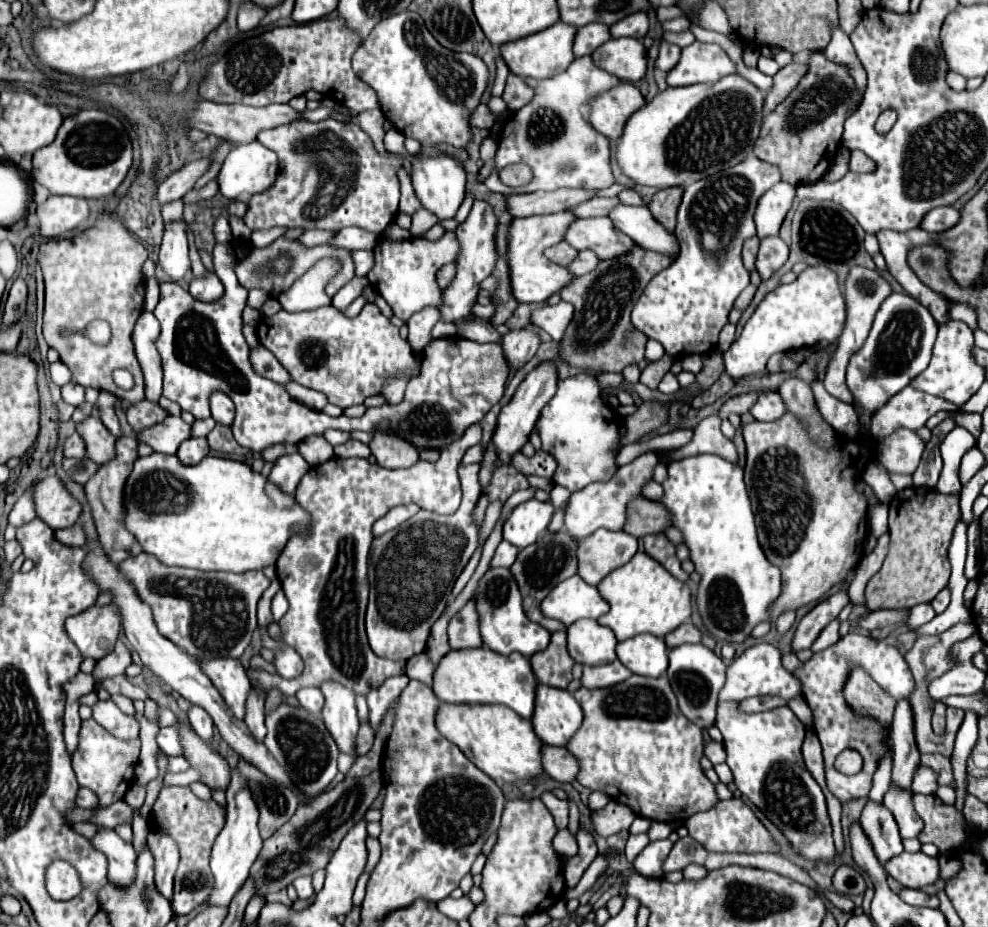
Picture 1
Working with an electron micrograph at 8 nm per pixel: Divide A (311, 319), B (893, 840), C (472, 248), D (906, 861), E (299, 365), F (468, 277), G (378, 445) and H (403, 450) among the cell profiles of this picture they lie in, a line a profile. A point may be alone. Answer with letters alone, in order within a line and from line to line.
A E
B
C F
D
G H

